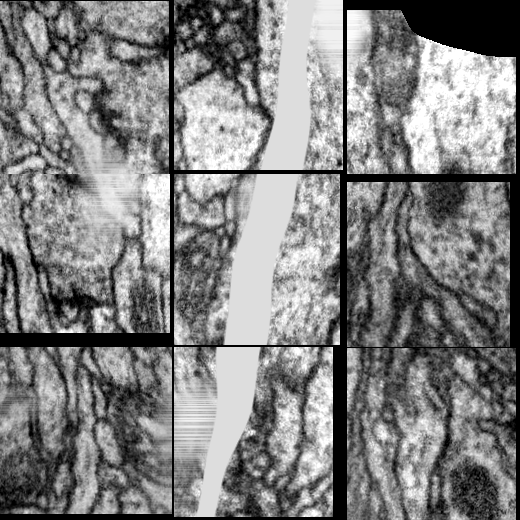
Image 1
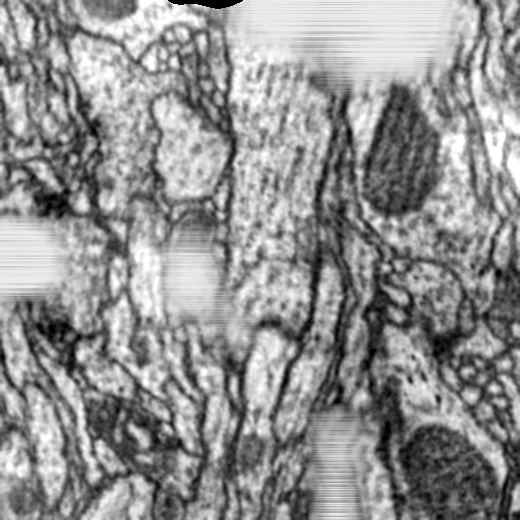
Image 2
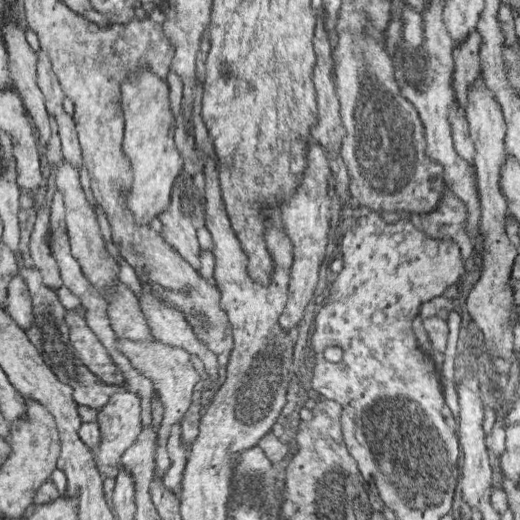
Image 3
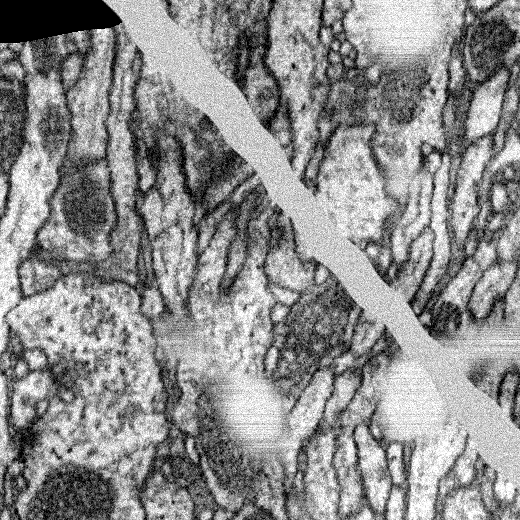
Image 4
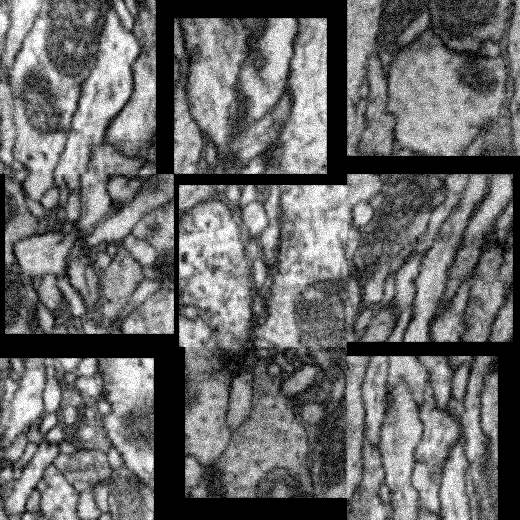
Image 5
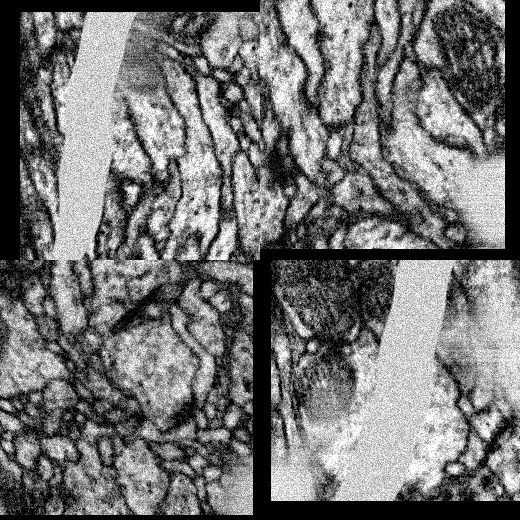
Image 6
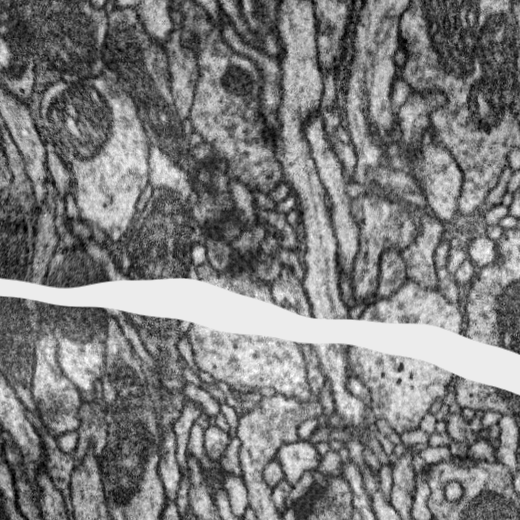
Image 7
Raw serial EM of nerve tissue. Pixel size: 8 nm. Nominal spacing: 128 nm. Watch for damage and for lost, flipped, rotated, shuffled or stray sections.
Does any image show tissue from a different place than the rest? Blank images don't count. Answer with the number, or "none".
none

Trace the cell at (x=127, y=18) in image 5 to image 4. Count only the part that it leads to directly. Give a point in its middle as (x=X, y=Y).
(x=13, y=70)

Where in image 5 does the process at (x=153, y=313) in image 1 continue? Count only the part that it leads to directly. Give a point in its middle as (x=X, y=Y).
(x=400, y=431)

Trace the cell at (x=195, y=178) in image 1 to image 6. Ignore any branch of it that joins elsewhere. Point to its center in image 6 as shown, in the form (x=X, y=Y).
(x=348, y=404)

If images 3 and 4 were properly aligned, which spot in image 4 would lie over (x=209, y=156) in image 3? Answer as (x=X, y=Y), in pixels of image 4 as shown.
(x=256, y=209)

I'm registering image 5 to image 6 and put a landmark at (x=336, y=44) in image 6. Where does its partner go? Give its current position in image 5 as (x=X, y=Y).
(x=207, y=34)

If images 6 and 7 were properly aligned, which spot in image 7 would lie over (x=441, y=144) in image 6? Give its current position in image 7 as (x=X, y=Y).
(x=420, y=117)

